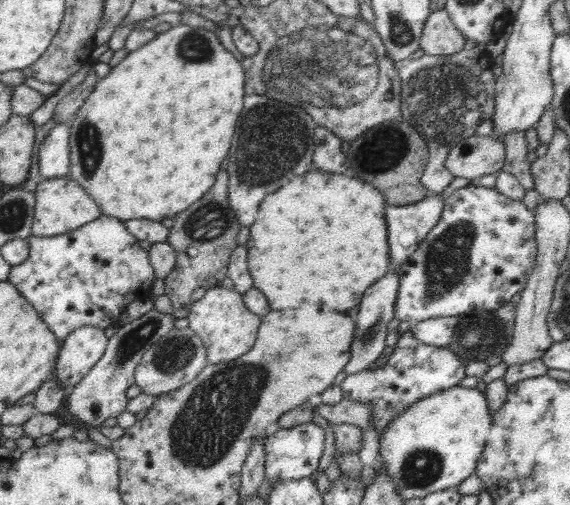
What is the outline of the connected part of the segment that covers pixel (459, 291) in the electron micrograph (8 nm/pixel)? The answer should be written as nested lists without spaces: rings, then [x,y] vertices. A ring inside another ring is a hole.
[[[476,182],[455,190],[447,197],[437,225],[400,266],[394,318],[413,324],[469,313],[493,314],[499,307],[509,305],[511,299],[525,289],[533,274],[537,261],[535,233],[534,211],[527,209],[522,201],[510,199],[495,188],[480,186]]]

